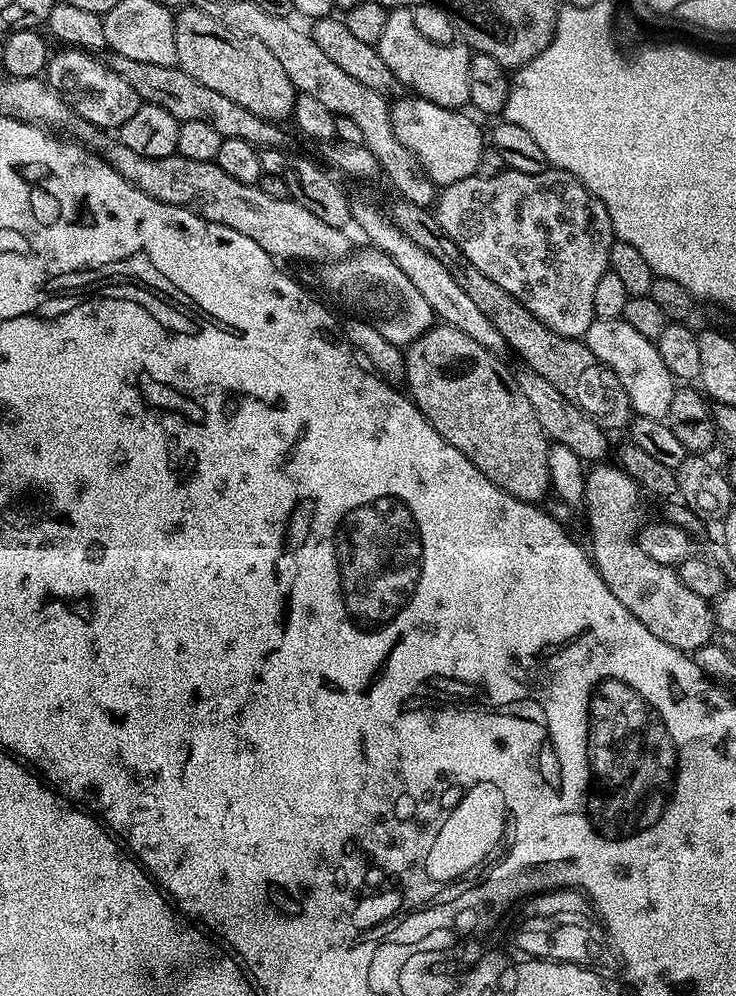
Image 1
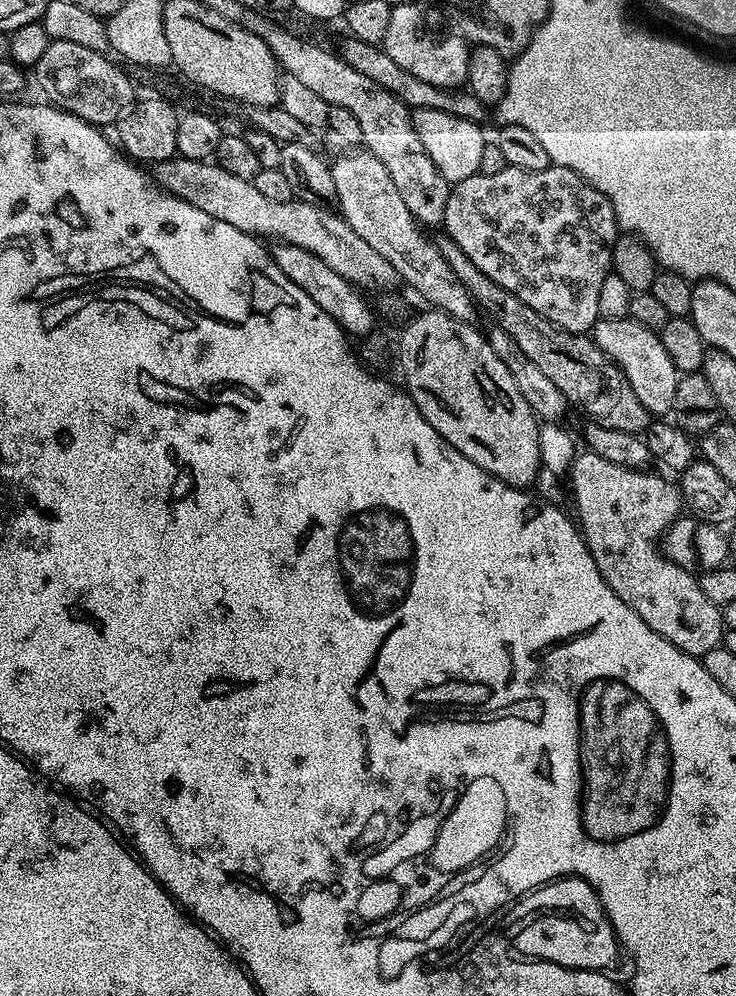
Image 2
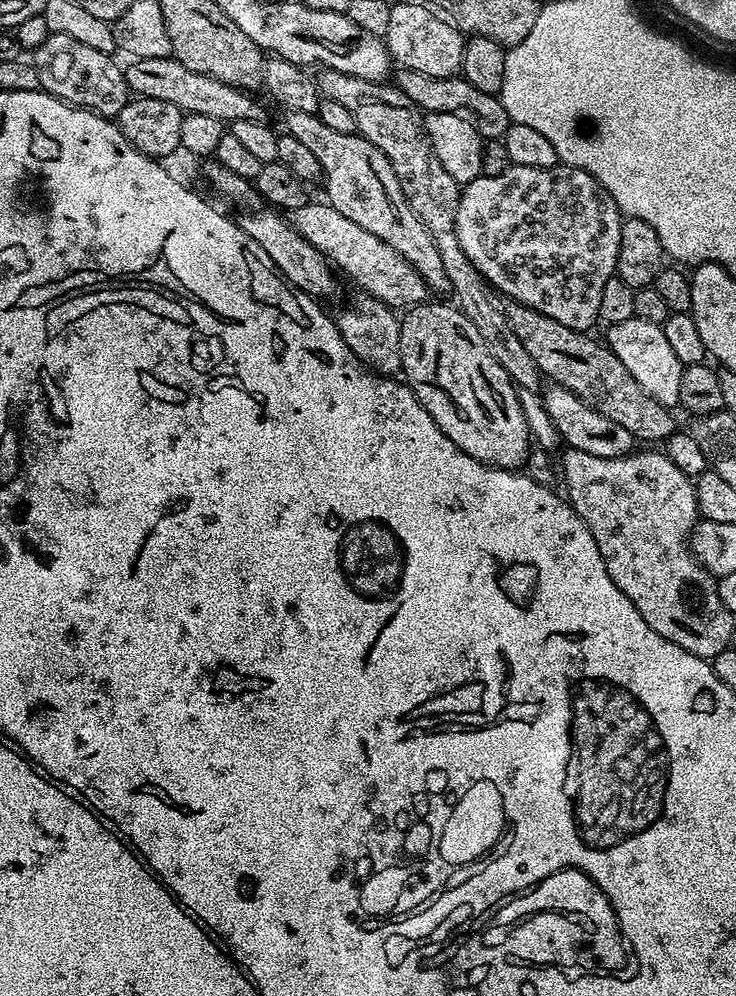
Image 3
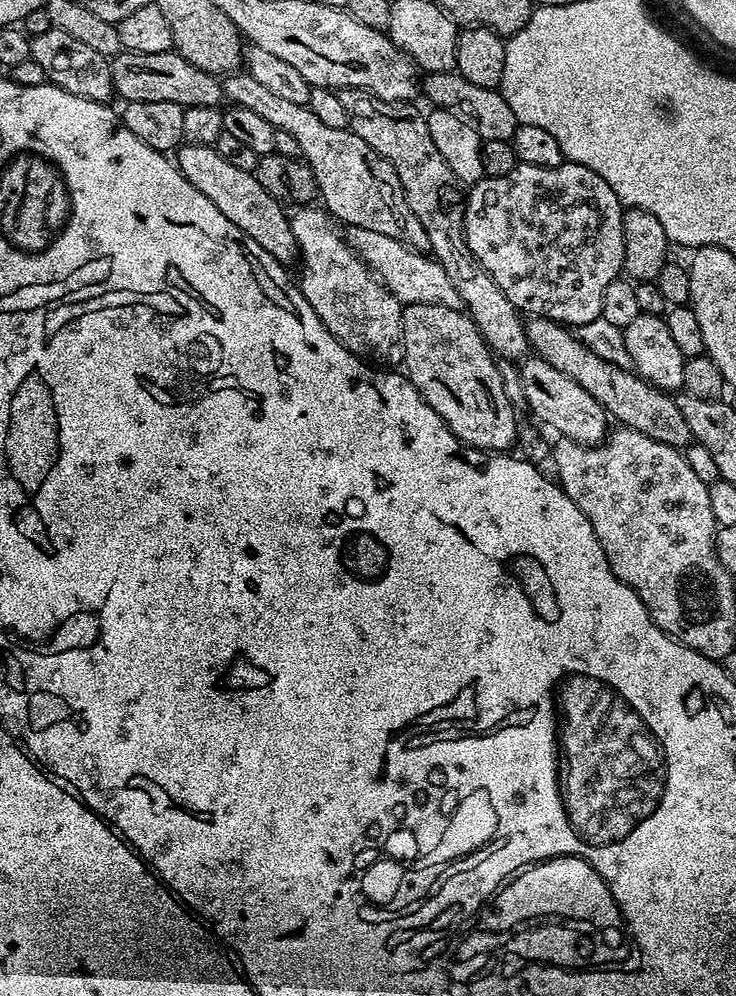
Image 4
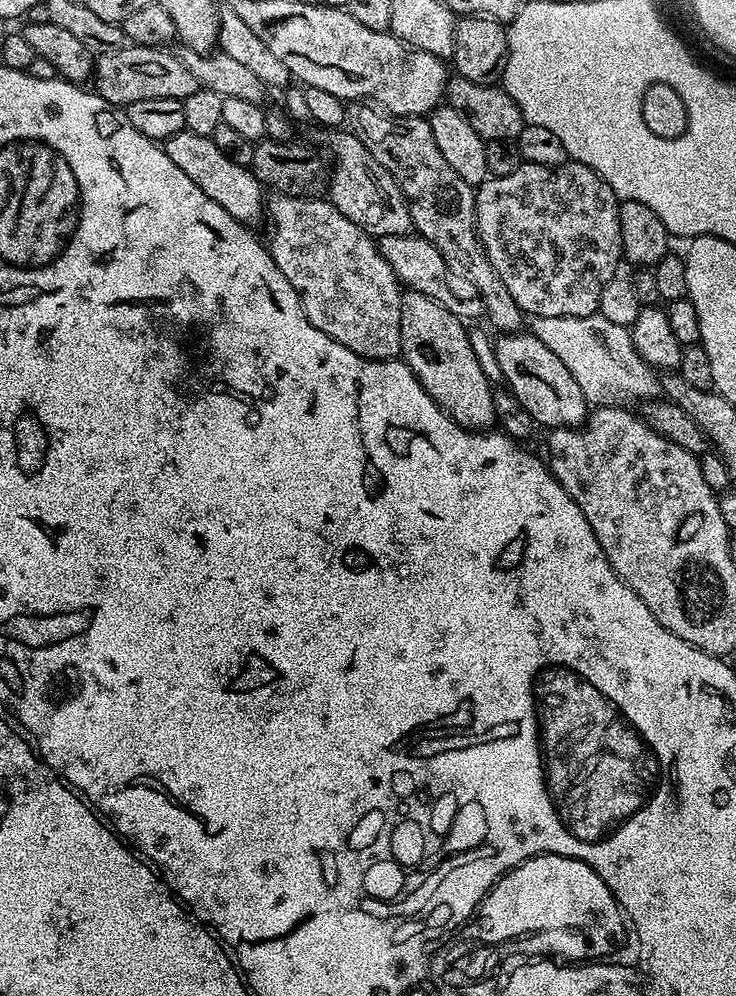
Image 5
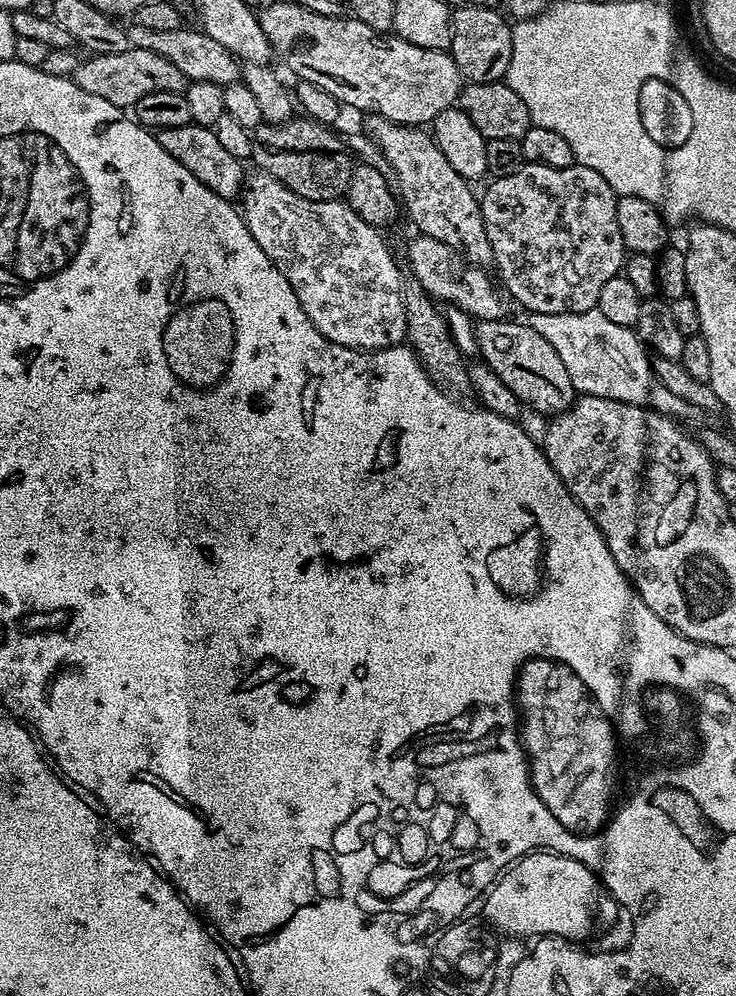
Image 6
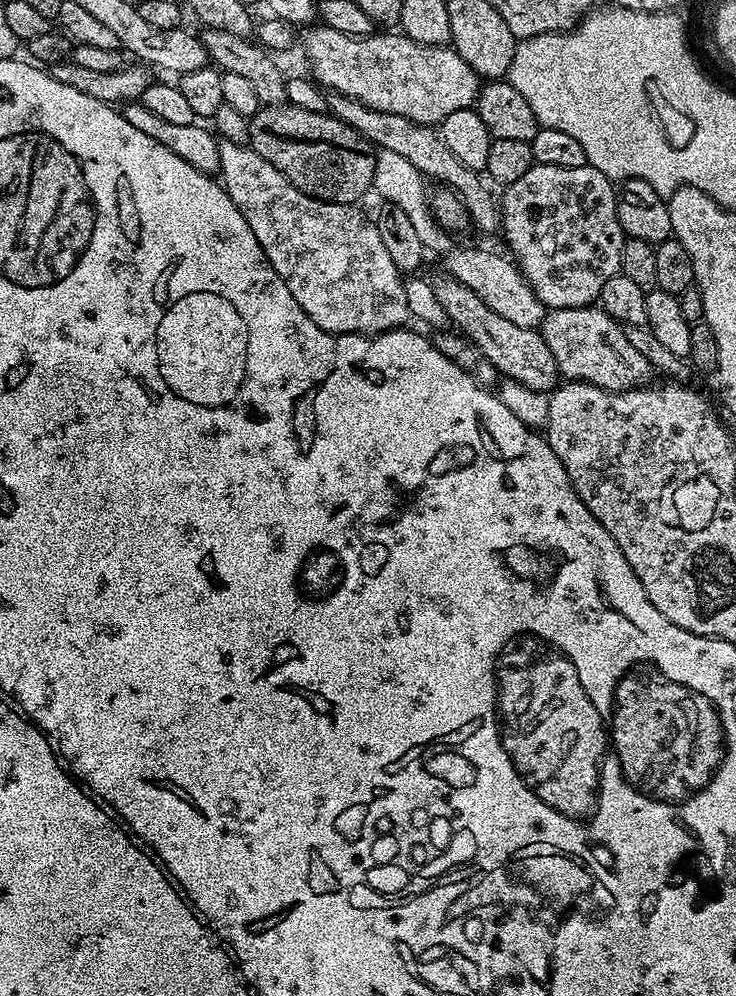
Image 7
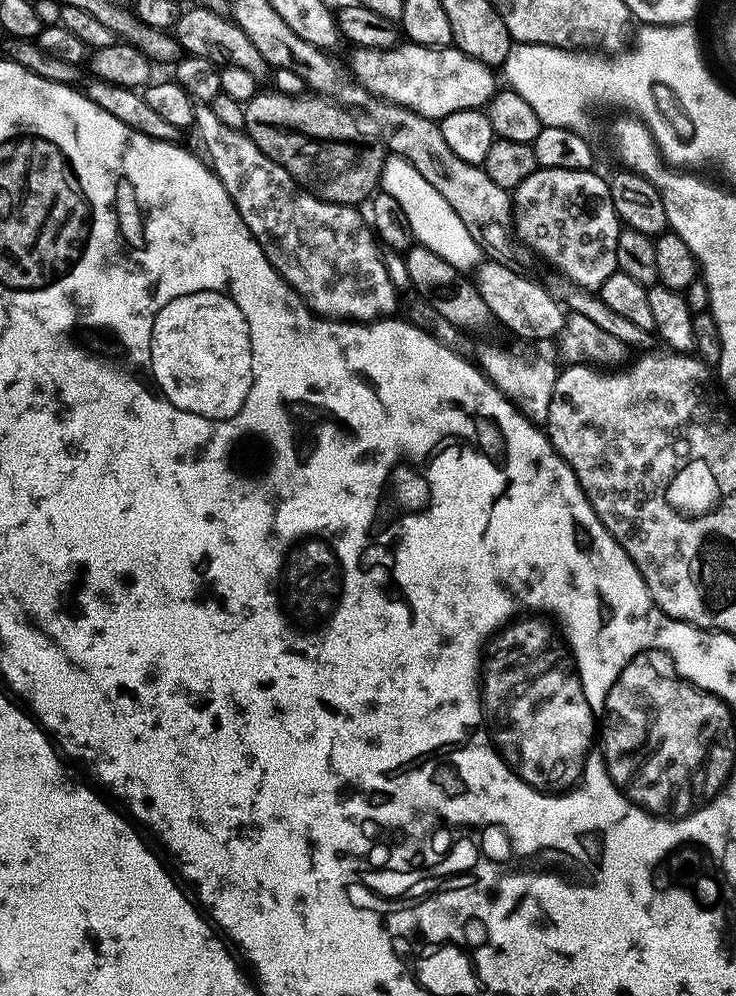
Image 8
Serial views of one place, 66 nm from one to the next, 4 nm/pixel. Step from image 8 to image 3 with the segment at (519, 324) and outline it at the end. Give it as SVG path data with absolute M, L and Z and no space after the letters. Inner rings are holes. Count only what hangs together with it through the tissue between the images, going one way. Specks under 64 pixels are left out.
M309 202L301 208L293 208L290 221L302 238L306 238L340 272L342 270L350 276L363 293L382 301L389 308L407 310L429 299L428 283L422 274L418 274L418 270L414 270L414 266L410 266L410 262L406 262L406 258L402 258L402 254L398 254L398 250L394 250L394 246L386 246L382 238L370 234L370 230L362 230L362 226L350 222L350 218L338 214L331 204Z

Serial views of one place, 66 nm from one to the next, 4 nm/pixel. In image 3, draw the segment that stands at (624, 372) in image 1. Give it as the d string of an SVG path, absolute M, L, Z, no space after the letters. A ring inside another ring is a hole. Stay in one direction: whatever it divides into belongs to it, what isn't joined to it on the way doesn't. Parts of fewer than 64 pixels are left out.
M637 316L626 318L626 322L607 325L606 345L619 361L630 370L630 375L638 382L642 390L668 409L675 409L680 403L678 389L682 387L684 365L678 362L674 350L670 347L663 327L654 322L646 322Z

